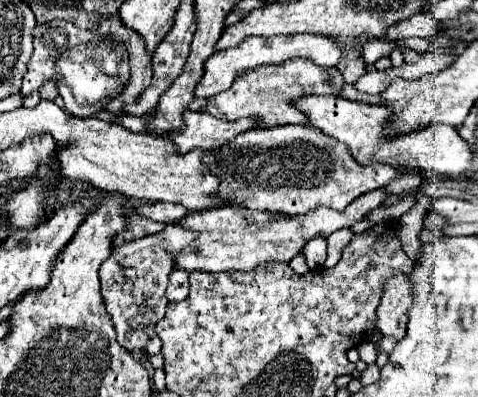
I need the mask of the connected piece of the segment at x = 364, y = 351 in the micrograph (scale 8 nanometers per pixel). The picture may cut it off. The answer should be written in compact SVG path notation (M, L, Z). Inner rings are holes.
M363 343L363 345L359 345L357 347L357 351L359 351L359 357L361 357L361 361L365 361L367 365L371 365L371 363L375 363L375 357L377 357L377 347L373 345L373 343Z

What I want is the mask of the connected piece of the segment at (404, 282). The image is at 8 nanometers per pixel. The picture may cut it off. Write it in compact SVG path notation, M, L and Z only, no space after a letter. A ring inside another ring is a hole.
M407 275L389 279L377 309L377 329L400 341L407 331L407 311L413 307L413 285Z

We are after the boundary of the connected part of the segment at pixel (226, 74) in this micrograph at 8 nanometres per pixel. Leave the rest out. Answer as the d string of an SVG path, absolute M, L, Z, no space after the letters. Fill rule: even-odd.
M277 35L277 37L247 37L243 39L237 47L225 49L225 51L217 51L213 53L207 61L205 61L205 75L199 81L195 93L197 97L213 97L225 89L231 87L231 83L247 73L247 71L255 71L257 67L263 65L277 65L277 63L285 63L289 59L295 57L303 57L303 59L311 59L317 65L337 65L339 59L343 57L343 49L339 47L339 43L333 37L325 37L325 35Z

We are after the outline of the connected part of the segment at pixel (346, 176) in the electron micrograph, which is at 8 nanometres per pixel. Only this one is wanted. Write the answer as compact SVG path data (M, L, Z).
M279 125L247 131L227 145L207 151L205 163L221 177L221 197L249 209L287 215L305 213L315 209L315 205L345 209L353 199L383 189L399 175L399 169L385 163L359 165L347 145L307 125Z

